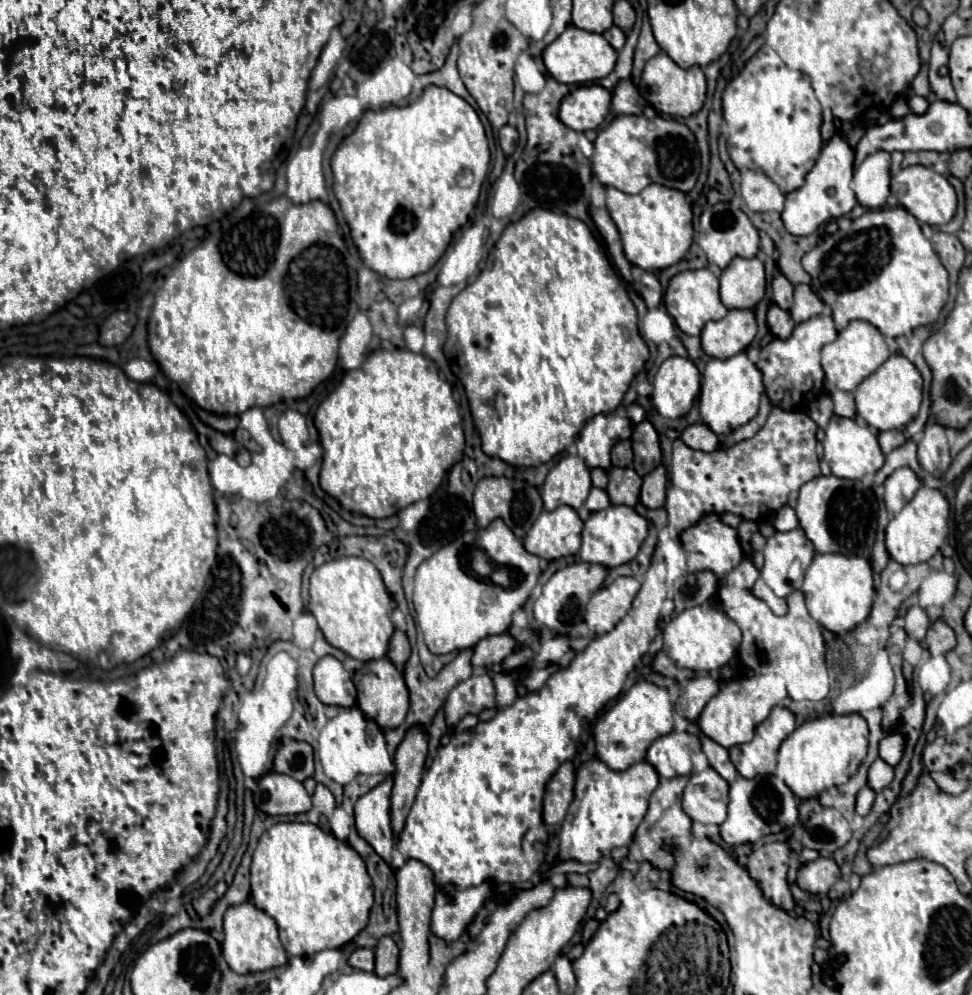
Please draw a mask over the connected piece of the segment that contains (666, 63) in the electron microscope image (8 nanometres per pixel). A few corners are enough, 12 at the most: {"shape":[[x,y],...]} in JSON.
{"shape":[[660,52],[638,86],[658,112],[696,114],[706,98],[700,66],[682,70]]}

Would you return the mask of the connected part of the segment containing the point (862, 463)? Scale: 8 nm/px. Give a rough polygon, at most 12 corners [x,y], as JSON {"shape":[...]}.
{"shape":[[832,416],[824,460],[834,476],[860,480],[884,454],[866,424]]}

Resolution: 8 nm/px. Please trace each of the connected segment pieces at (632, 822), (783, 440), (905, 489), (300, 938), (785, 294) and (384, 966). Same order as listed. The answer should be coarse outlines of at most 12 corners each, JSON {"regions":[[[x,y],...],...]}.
{"regions":[[[648,762],[576,770],[558,860],[628,846],[658,774]],[[774,408],[726,450],[672,444],[668,530],[796,506],[818,426]],[[908,468],[894,470],[884,482],[884,502],[890,514],[920,488]],[[278,822],[252,856],[252,904],[288,956],[368,926],[372,880],[348,842]],[[784,274],[772,280],[772,300],[790,310],[794,286]],[[384,936],[376,946],[376,974],[398,972],[400,948]]]}

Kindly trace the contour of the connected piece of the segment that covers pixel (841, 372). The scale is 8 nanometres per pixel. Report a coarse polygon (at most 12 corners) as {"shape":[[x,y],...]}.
{"shape":[[856,320],[822,348],[832,386],[854,392],[890,352]]}

